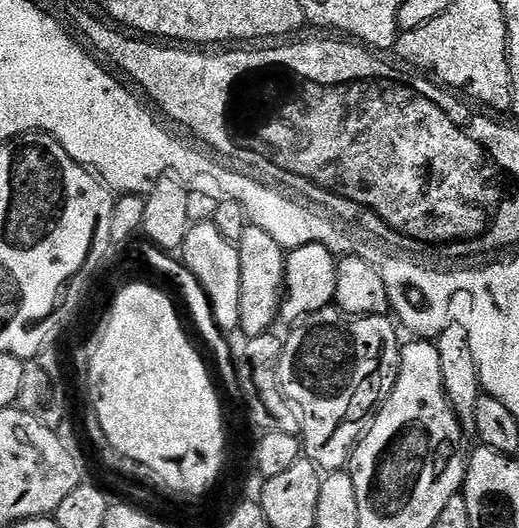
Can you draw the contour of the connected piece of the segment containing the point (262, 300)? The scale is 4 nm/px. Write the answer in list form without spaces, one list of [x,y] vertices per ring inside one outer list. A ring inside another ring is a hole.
[[[247,224],[244,225],[245,228],[243,231],[241,229],[238,231],[237,234],[237,245],[239,248],[239,255],[241,256],[241,320],[239,324],[239,330],[245,332],[245,330],[251,330],[247,332],[256,332],[258,334],[266,334],[268,331],[272,329],[271,326],[277,319],[280,317],[281,314],[281,303],[283,300],[283,288],[287,280],[287,254],[284,251],[284,248],[281,244],[277,244],[277,240],[273,240],[273,236],[269,236],[269,232],[265,232],[263,228],[257,228],[256,226]]]

